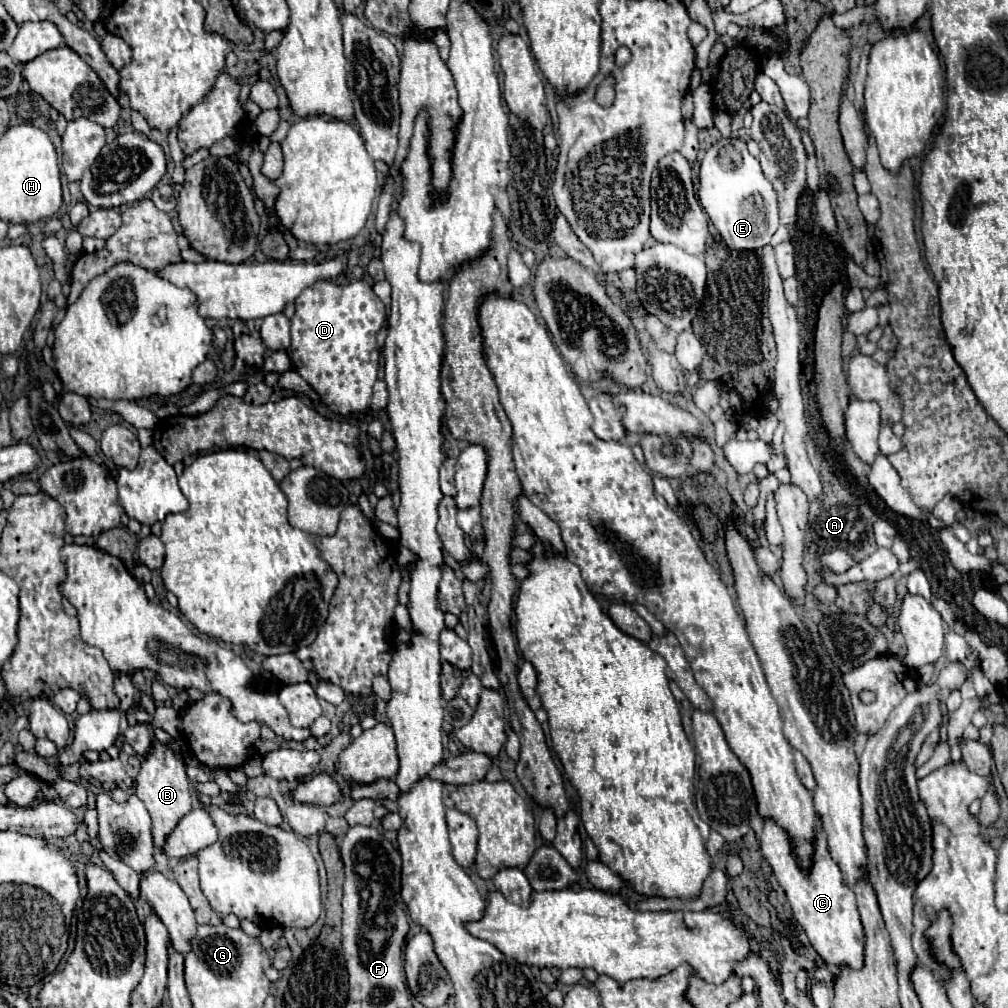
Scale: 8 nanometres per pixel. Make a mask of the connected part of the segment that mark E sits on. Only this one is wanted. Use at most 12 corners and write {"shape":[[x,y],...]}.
{"shape":[[740,138],[700,167],[698,200],[730,250],[778,228],[774,188]]}

